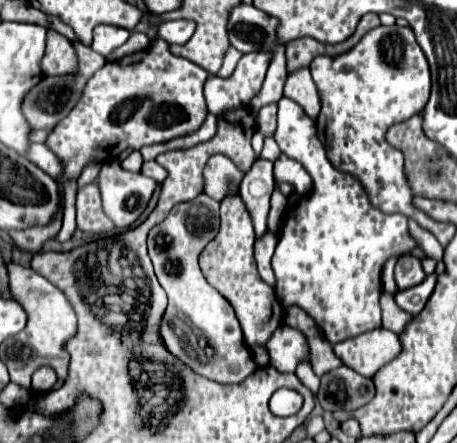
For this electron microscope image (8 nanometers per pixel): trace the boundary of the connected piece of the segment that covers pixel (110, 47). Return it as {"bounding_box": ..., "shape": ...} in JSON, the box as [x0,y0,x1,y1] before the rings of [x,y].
{"bounding_box":[91,26,127,56],"shape":[[[97,26],[93,32],[91,48],[103,56],[109,56],[115,48],[127,42],[127,30],[119,26]]]}

